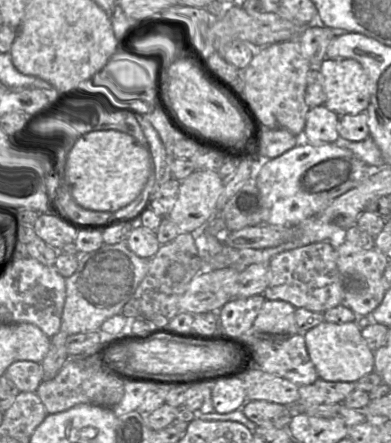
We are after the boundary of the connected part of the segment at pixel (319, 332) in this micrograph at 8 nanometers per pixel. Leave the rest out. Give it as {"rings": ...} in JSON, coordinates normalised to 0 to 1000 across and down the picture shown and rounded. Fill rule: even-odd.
{"rings":[[[824,727],[777,754],[783,786],[818,856],[847,862],[908,862],[923,851],[957,837],[957,792],[951,792],[923,754],[916,727],[844,729]]]}

